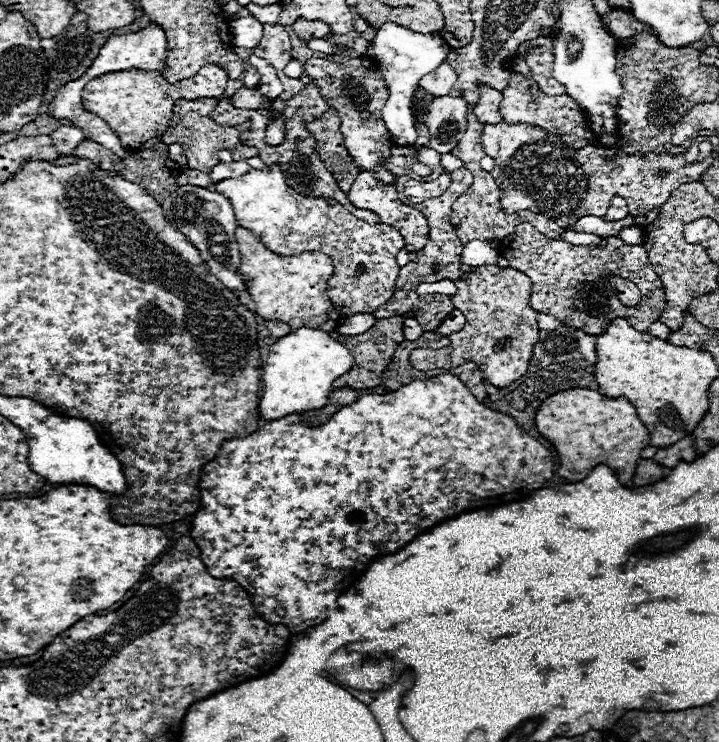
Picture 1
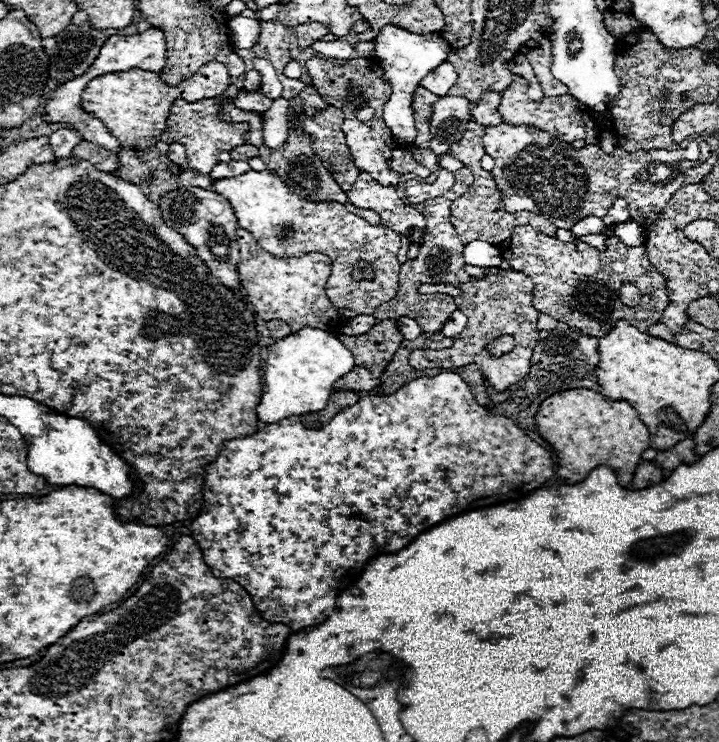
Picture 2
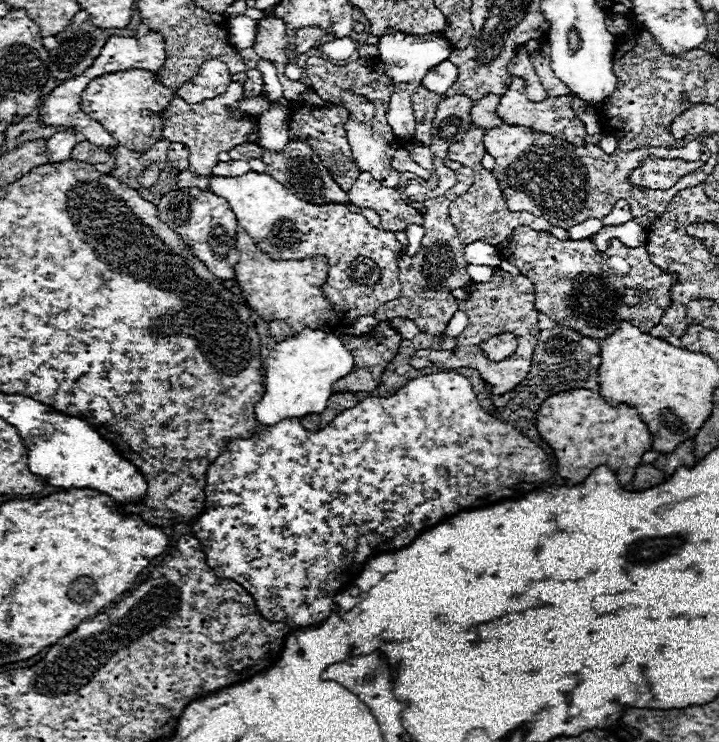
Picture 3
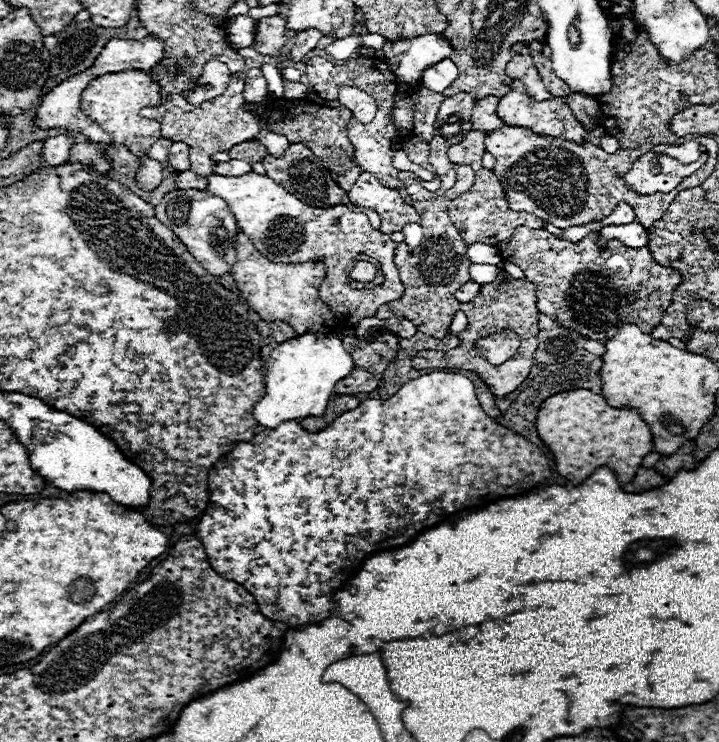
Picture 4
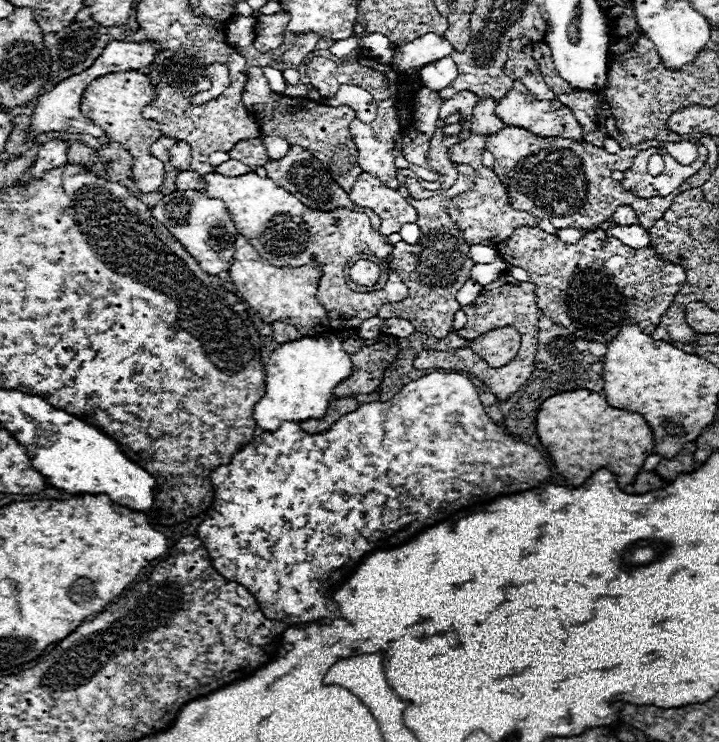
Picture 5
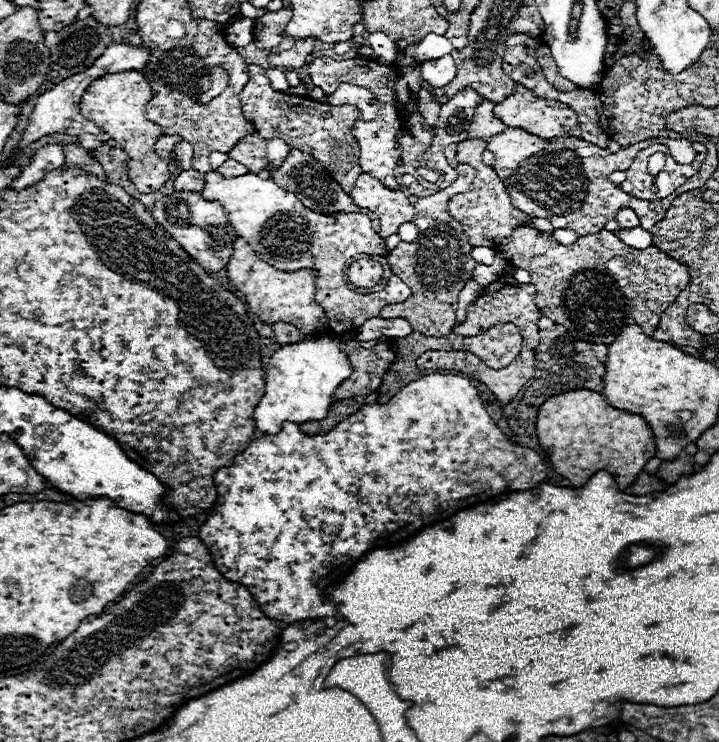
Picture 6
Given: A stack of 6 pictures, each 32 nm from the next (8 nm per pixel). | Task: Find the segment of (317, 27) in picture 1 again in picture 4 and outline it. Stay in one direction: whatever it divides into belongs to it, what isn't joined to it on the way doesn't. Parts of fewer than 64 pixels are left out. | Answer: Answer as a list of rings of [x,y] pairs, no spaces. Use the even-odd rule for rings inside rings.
[[[304,30],[298,32],[298,36],[294,38],[294,48],[290,51],[288,58],[294,63],[299,62],[310,50],[316,48],[316,42],[322,38],[322,34],[318,30]]]

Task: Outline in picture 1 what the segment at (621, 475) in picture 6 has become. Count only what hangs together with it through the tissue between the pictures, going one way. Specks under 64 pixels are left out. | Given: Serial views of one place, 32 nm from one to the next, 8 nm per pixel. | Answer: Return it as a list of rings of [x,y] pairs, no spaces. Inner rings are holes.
[[[588,388],[564,390],[546,398],[536,412],[536,428],[560,456],[558,474],[572,482],[584,480],[594,466],[606,464],[616,472],[618,482],[626,486],[634,476],[640,452],[650,444],[646,426],[626,398],[612,400]]]

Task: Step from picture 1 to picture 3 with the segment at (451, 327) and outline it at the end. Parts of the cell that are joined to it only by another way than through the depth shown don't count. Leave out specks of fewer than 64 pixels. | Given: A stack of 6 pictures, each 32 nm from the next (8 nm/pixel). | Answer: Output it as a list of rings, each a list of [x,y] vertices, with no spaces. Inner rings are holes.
[[[458,310],[458,312],[452,316],[452,320],[450,320],[448,328],[446,328],[446,336],[458,336],[458,334],[460,334],[460,332],[466,328],[466,324],[468,324],[466,314]]]

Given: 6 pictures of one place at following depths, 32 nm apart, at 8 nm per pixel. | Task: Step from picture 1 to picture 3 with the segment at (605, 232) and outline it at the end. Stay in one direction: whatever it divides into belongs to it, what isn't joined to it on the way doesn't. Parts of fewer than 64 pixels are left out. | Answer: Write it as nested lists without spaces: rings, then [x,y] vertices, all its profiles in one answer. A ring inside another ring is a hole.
[[[590,218],[590,220],[582,222],[582,224],[576,224],[576,226],[568,228],[568,238],[570,240],[582,240],[582,238],[588,238],[588,236],[596,234],[600,228],[602,228],[602,220]]]

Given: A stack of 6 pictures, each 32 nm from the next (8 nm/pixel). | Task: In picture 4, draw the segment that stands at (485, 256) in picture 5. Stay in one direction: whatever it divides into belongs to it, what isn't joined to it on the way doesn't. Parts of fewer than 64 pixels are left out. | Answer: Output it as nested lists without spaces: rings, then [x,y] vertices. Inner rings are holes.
[[[470,244],[468,246],[468,252],[466,252],[468,260],[472,264],[498,264],[502,258],[498,254],[498,250],[494,246],[488,246],[488,244]]]

